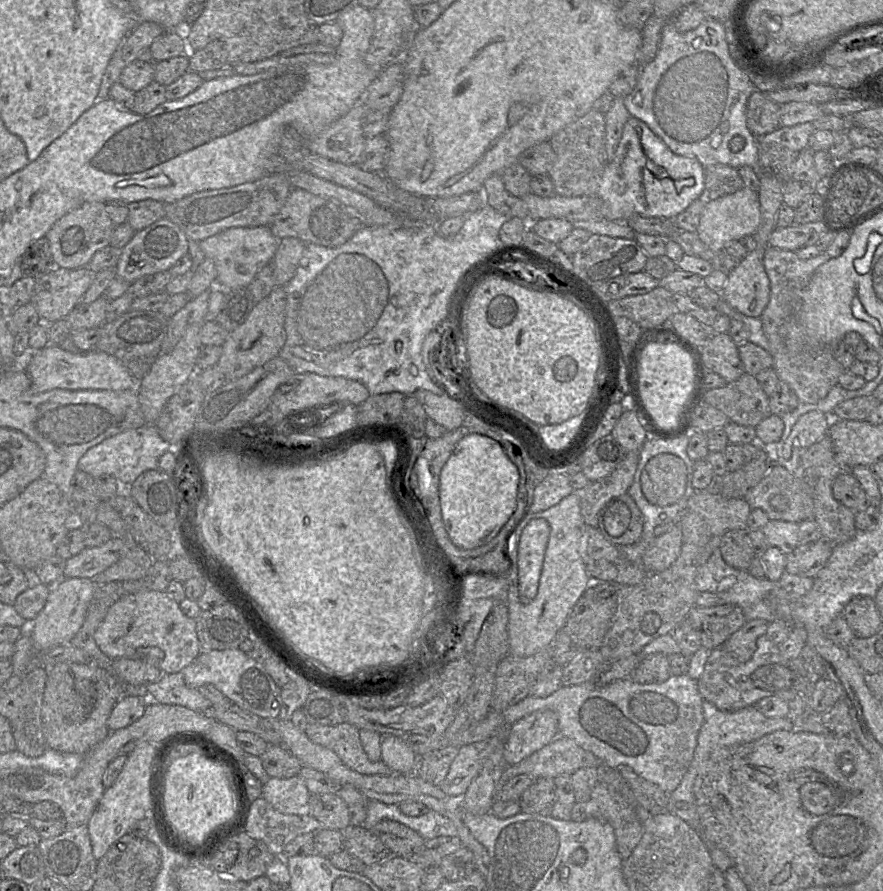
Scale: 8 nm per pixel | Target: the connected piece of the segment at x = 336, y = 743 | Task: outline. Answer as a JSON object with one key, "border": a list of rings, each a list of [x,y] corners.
{"border":[[[344,722],[338,725],[309,723],[305,729],[314,743],[334,751],[350,769],[366,775],[394,773],[382,761],[371,761],[360,740],[360,729]]]}

